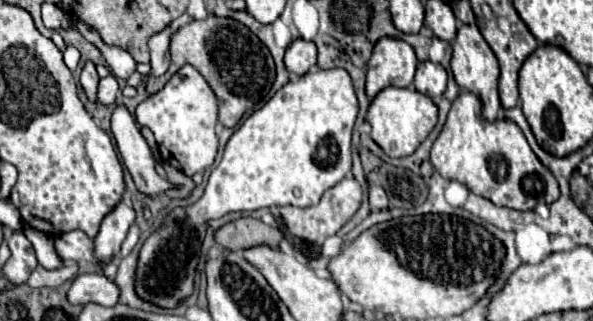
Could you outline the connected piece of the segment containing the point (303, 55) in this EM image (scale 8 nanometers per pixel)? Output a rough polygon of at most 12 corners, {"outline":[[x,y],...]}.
{"outline":[[292,40],[284,64],[306,74],[316,64],[316,44]]}

